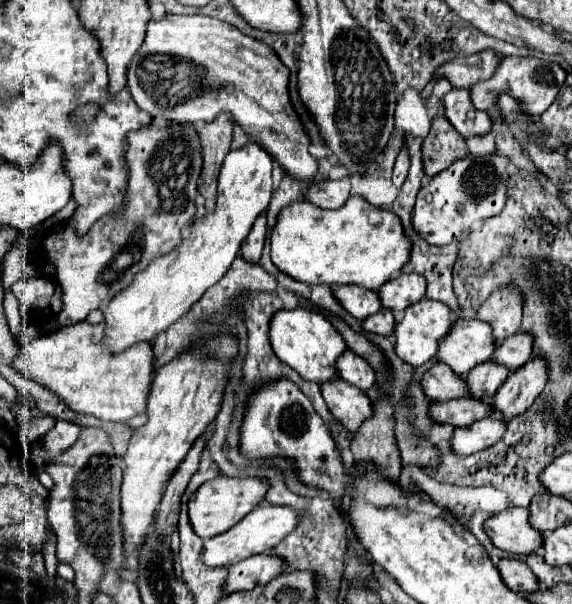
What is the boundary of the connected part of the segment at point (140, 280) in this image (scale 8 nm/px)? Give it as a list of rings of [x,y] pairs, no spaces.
[[[255,142],[229,150],[219,174],[215,210],[203,220],[193,222],[189,238],[185,238],[167,256],[153,260],[149,268],[139,272],[139,276],[135,276],[125,290],[115,294],[115,298],[103,306],[107,324],[105,344],[111,352],[121,352],[141,340],[153,340],[155,334],[185,314],[207,288],[223,278],[255,218],[269,206],[273,186],[271,170],[273,158]]]

